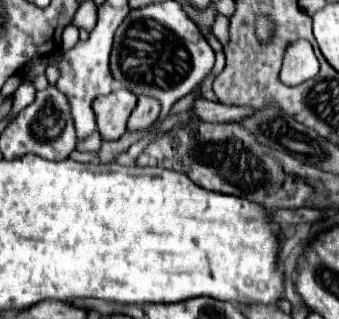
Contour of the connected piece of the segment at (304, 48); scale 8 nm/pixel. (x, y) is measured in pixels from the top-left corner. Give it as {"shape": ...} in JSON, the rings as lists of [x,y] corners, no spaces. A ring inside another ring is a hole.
{"shape":[[[305,40],[291,42],[283,56],[281,68],[281,82],[297,84],[315,78],[319,72],[319,60],[313,52],[313,46]]]}

